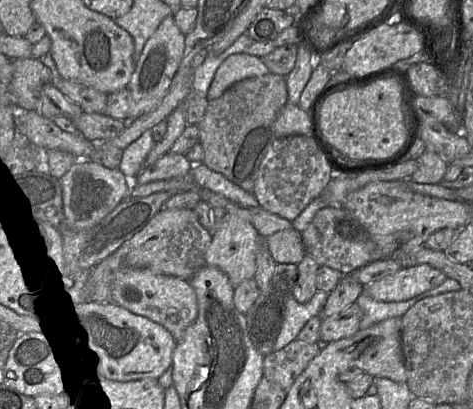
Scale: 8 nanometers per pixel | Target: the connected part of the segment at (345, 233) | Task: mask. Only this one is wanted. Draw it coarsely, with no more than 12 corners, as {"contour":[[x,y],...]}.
{"contour":[[343,207],[319,210],[301,233],[321,267],[351,274],[382,259]]}

